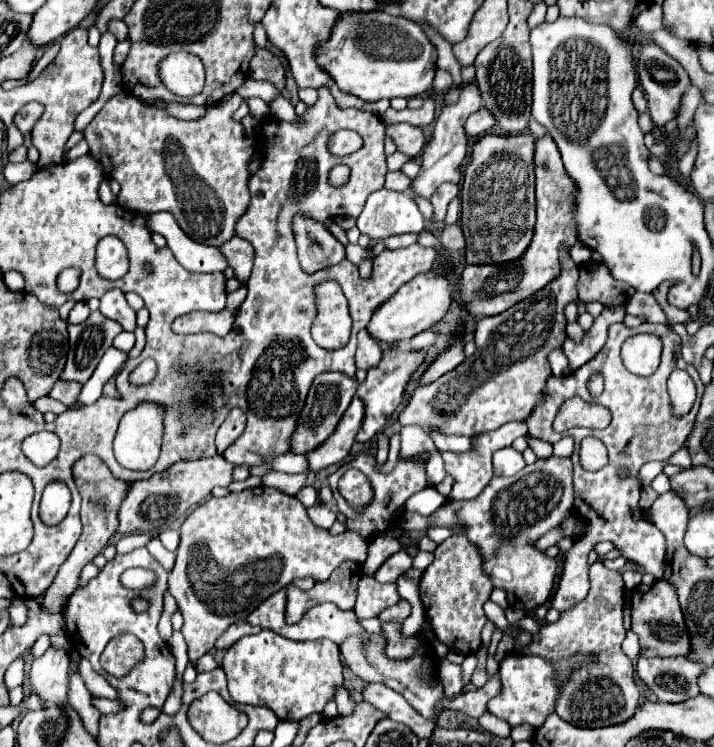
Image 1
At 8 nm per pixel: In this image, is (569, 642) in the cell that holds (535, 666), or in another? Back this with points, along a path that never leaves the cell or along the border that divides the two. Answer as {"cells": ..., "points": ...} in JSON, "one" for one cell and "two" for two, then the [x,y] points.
{"cells":"two","points":[[529,655],[538,655],[552,662],[569,658],[578,652],[591,654],[593,657]]}

